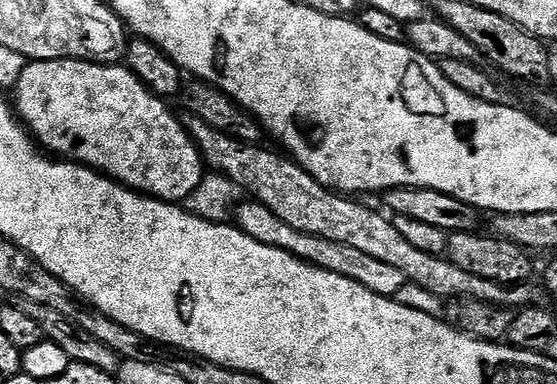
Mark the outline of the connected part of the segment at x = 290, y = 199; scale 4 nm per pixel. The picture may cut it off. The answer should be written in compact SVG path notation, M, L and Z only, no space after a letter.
M190 112L184 114L183 124L197 144L204 164L212 172L222 173L227 179L231 179L252 200L263 203L267 211L279 215L279 219L283 219L287 227L295 227L295 231L327 239L331 243L356 247L358 251L403 271L408 284L423 287L423 291L431 291L431 295L442 299L470 297L506 307L528 307L534 304L532 284L508 286L479 279L479 275L467 275L467 271L455 267L455 263L444 256L436 257L418 251L411 247L411 243L407 243L407 239L403 239L400 231L395 231L392 220L384 212L376 213L371 206L360 205L357 202L360 200L320 185L303 166L284 152L272 153L271 150L264 149L264 144L239 141L236 137L203 123L203 119Z

